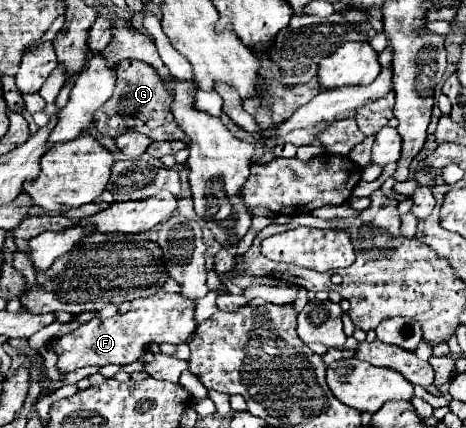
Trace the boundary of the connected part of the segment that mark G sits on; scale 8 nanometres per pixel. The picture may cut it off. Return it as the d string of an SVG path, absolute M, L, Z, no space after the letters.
M123 60L117 68L117 86L115 96L121 98L121 134L127 130L137 130L151 140L185 140L181 136L181 128L177 128L171 104L173 104L173 92L169 92L169 84L161 82L157 72L139 60Z

